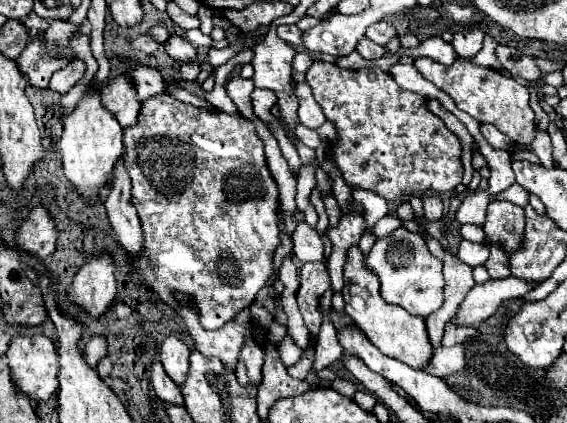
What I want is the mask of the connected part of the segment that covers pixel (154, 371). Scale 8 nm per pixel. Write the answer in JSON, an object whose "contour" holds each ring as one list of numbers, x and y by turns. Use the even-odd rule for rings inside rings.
{"contour":[[153,360,153,366,151,366,151,384,153,384,157,396,163,402,175,404,175,406,183,406,185,404,181,388,177,388,177,384,165,374,163,366,159,364,159,360]]}

